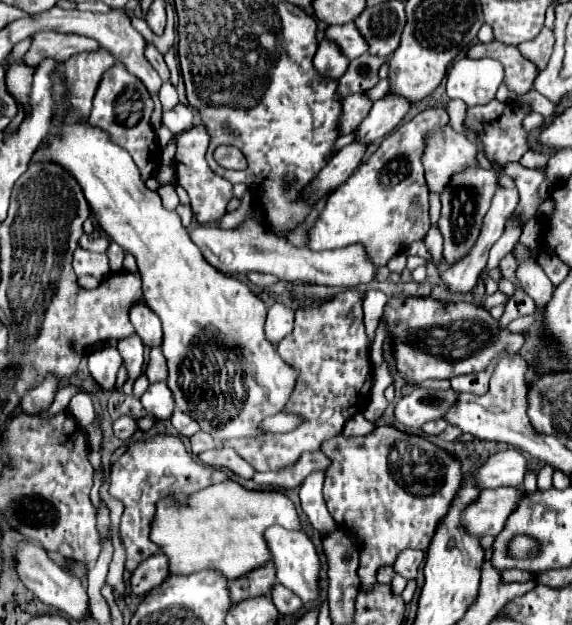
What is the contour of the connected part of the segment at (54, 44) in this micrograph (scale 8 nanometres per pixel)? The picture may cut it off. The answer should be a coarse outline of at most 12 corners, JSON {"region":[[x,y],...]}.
{"region":[[35,33],[23,61],[37,65],[51,57],[65,65],[75,53],[101,49],[77,33]]}

